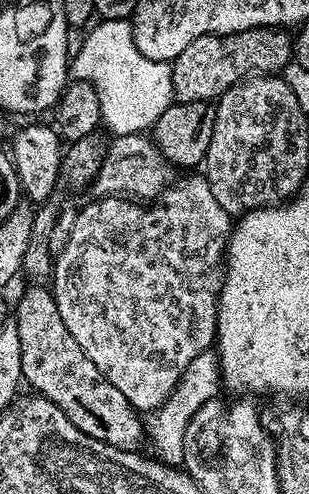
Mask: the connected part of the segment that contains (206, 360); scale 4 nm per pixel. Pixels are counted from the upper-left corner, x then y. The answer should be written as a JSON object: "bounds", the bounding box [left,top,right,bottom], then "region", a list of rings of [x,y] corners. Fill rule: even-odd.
{"bounds":[146,349,222,464],"region":[[[208,349],[205,353],[194,356],[190,360],[190,368],[182,372],[178,384],[170,392],[167,400],[158,409],[151,411],[146,418],[146,438],[157,450],[165,463],[180,464],[184,460],[184,441],[186,440],[186,424],[194,420],[194,412],[202,408],[210,399],[221,393],[222,383],[220,381],[220,357],[216,355],[215,349]]]}

